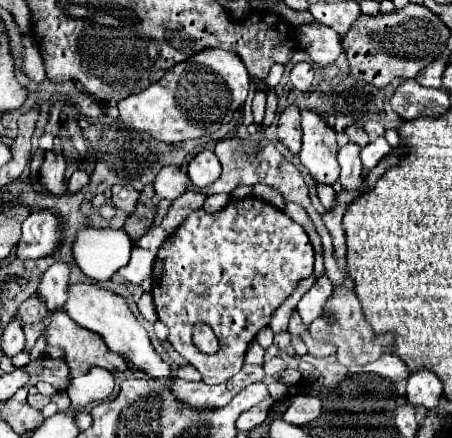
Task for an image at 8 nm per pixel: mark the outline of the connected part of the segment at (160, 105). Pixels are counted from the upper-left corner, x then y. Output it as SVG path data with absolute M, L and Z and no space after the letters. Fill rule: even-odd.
M204 48L188 60L166 70L166 74L138 94L118 102L120 120L140 132L150 134L154 140L178 144L188 138L200 138L216 132L222 124L230 122L234 112L244 104L248 94L246 66L238 54L220 48Z

